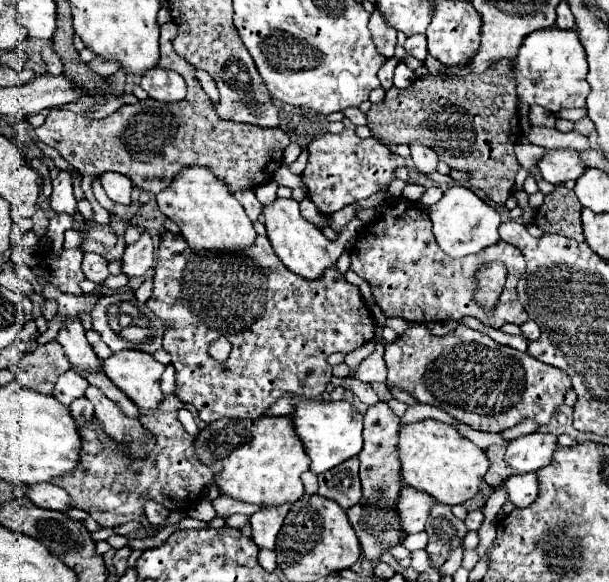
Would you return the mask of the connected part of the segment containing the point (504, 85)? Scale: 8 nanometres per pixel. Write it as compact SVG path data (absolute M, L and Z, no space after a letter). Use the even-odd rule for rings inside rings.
M500 60L498 66L490 66L482 74L428 74L416 78L408 88L400 90L392 86L380 104L372 104L366 118L378 142L424 142L450 168L468 170L472 174L470 184L482 190L492 202L502 206L514 192L514 176L520 170L514 146L522 130L518 124L512 60Z

